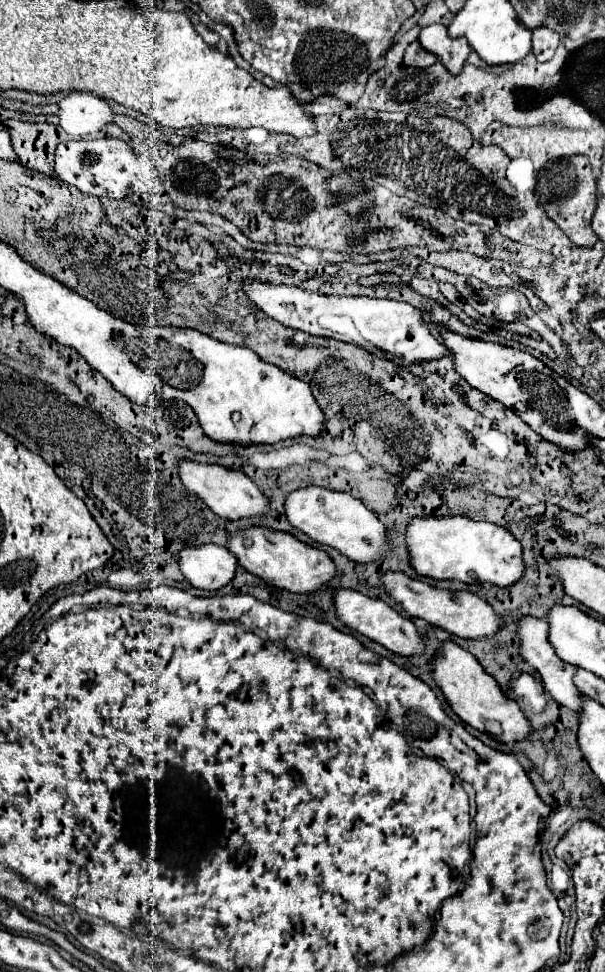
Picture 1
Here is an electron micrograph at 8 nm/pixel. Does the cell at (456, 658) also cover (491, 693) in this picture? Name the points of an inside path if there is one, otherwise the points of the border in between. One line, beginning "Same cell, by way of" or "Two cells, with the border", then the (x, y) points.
Same cell, by way of (477, 674)

